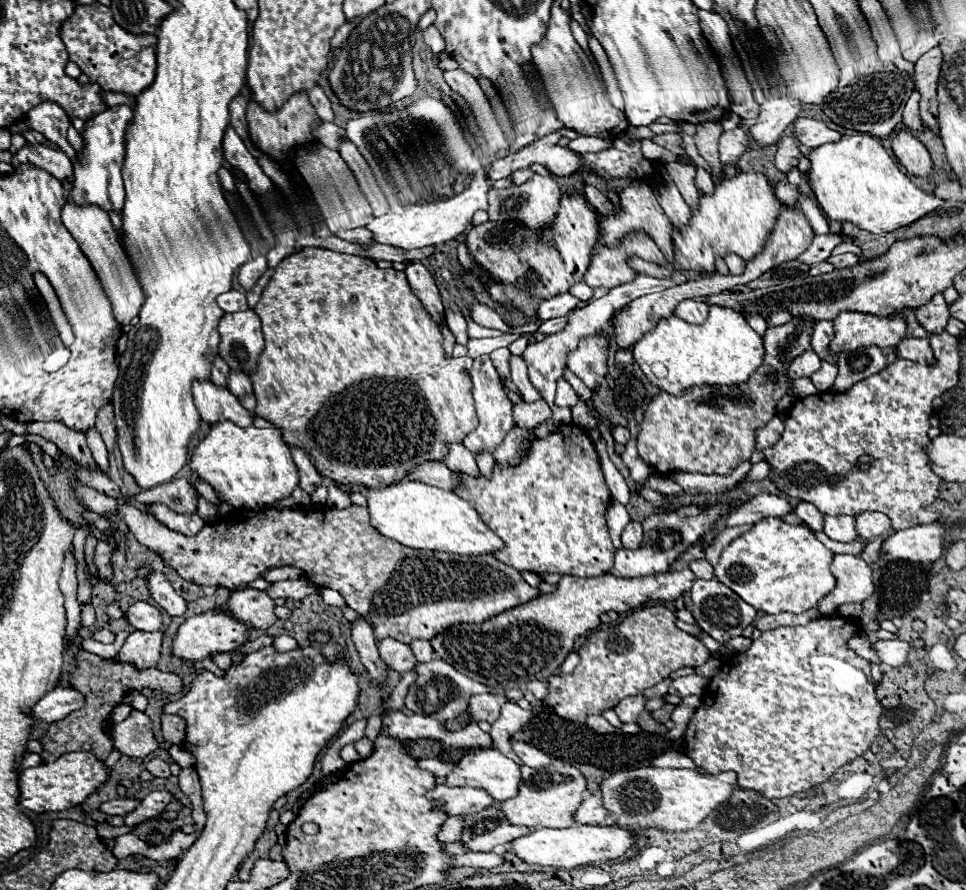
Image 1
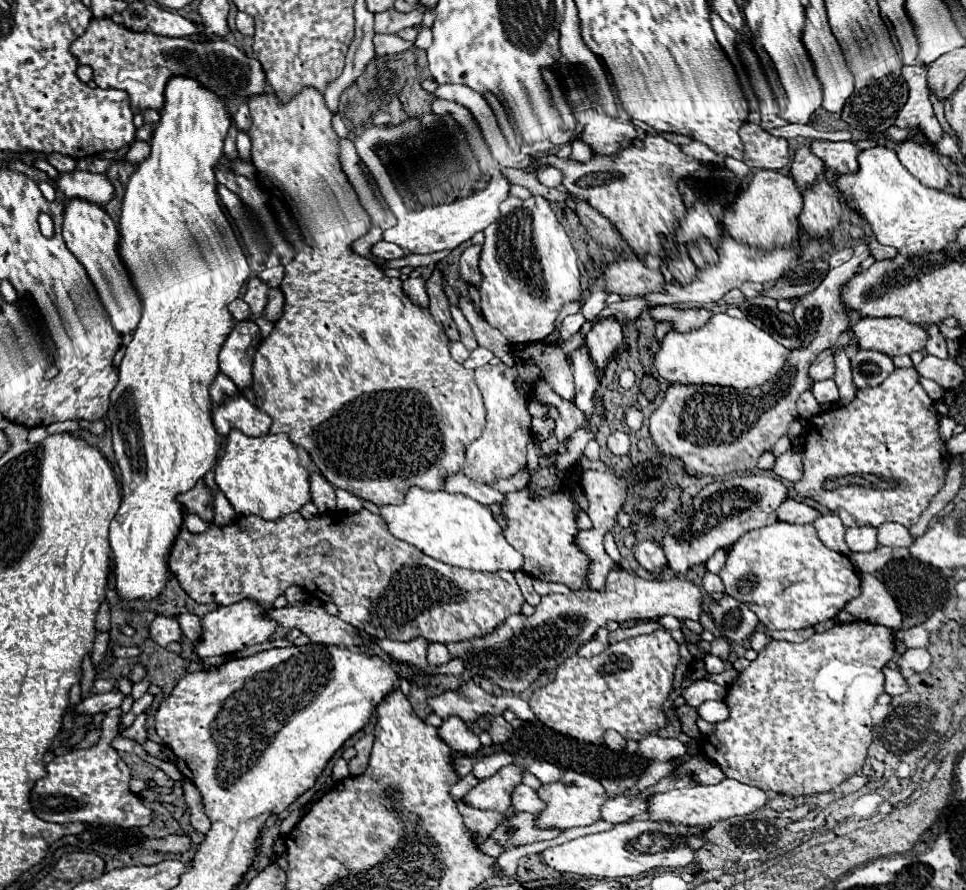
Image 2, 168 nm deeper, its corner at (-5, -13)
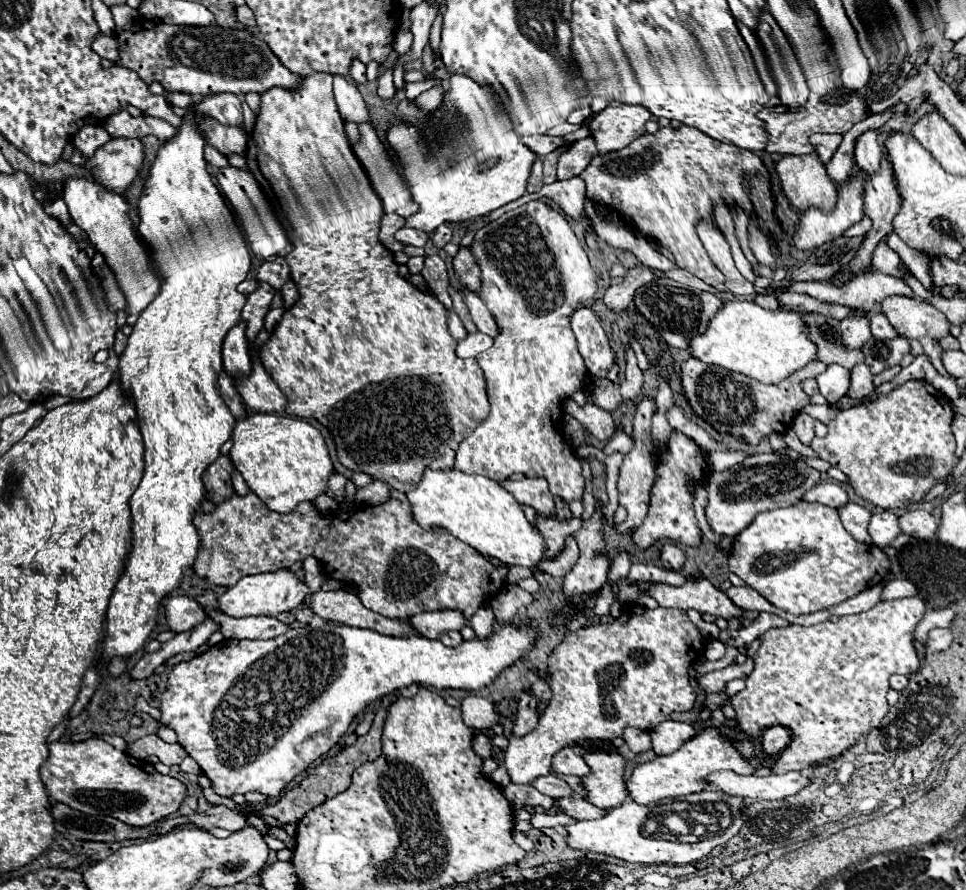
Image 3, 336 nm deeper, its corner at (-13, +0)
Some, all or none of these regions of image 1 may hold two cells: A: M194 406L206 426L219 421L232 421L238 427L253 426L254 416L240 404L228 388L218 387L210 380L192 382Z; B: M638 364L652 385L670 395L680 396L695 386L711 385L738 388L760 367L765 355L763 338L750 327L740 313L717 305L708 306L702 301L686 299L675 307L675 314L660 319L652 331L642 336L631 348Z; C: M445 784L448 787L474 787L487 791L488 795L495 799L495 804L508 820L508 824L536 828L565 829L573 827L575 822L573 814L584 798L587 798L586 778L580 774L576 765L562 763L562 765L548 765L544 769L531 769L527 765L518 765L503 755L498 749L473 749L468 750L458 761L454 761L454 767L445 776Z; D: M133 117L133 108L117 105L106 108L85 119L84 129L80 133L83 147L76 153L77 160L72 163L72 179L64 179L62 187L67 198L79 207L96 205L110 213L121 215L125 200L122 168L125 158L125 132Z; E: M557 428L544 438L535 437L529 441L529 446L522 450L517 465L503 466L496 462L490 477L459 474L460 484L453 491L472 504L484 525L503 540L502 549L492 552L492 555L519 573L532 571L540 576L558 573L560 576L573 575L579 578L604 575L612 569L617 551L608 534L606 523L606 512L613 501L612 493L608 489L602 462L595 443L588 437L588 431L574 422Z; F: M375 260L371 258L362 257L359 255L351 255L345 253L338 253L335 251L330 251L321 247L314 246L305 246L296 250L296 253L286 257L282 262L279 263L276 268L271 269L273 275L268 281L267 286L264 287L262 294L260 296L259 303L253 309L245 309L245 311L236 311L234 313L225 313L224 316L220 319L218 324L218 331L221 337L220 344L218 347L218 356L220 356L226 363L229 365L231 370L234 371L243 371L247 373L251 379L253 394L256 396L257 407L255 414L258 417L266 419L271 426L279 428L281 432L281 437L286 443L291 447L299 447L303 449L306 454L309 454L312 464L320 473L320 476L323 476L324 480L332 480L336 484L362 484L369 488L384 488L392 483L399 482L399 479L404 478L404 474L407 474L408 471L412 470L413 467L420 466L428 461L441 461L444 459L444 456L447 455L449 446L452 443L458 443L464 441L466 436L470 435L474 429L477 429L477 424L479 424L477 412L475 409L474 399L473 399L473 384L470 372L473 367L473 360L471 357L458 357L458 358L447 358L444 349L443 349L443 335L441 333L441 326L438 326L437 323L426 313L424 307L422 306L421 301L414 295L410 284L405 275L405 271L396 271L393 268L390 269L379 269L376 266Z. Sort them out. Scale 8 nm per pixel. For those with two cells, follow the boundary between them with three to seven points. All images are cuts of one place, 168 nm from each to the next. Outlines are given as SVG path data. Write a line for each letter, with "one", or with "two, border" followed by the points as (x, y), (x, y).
A: one
B: two, border (709, 306), (707, 316), (701, 323), (688, 322), (674, 314)
C: two, border (521, 766), (520, 781), (515, 795), (495, 802)
D: one
E: one
F: two, border (253, 309), (261, 322), (264, 344), (257, 356), (255, 368), (249, 375)

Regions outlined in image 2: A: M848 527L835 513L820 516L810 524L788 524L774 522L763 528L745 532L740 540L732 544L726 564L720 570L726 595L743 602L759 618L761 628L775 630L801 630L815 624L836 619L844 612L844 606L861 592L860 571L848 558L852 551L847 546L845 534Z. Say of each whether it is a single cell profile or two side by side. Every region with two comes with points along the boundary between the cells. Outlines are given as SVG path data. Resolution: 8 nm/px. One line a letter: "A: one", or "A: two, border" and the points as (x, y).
A: two, border (812, 523), (818, 537), (826, 546), (843, 553), (847, 557)

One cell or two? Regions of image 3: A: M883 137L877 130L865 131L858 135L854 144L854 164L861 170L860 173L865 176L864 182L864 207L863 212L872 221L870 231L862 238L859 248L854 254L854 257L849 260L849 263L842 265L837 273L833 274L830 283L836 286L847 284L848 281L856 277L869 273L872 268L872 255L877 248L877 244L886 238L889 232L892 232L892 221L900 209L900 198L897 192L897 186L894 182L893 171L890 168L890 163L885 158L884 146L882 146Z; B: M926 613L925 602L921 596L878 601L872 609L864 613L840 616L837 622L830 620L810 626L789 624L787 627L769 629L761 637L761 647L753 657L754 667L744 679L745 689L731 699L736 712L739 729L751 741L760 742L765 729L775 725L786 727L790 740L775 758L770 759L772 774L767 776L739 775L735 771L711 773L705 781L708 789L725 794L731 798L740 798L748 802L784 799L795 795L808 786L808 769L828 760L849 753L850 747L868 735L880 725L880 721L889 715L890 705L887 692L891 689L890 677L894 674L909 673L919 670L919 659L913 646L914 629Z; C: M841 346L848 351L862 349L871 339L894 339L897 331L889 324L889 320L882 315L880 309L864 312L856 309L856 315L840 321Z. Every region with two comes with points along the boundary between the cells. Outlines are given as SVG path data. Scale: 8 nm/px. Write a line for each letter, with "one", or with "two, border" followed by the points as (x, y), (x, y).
A: two, border (884, 156), (880, 161), (879, 168), (873, 174), (865, 177)
B: two, border (804, 773), (790, 770), (788, 772), (772, 774)
C: two, border (864, 312), (862, 315), (867, 319), (872, 335)

